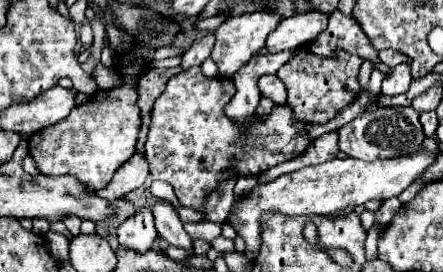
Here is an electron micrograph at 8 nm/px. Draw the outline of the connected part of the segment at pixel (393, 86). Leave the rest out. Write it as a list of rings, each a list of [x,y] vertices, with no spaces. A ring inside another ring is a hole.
[[[401,63],[393,69],[389,69],[389,73],[385,75],[383,79],[383,85],[381,85],[381,95],[387,95],[387,97],[395,97],[395,95],[401,95],[409,89],[411,85],[411,73],[409,73],[409,65],[407,63]]]

